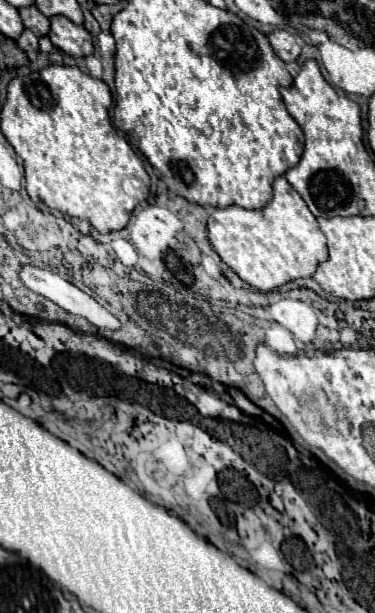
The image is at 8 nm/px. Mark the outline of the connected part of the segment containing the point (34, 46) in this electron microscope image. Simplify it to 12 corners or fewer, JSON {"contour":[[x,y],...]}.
{"contour":[[29,29],[17,39],[25,53],[39,53],[39,43]]}

